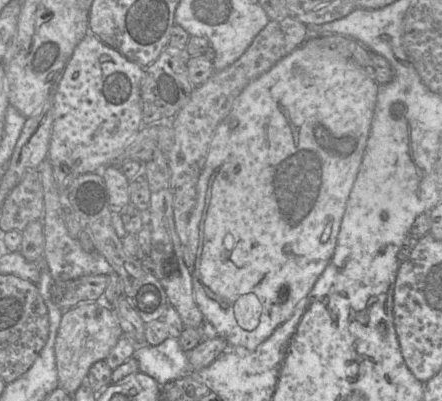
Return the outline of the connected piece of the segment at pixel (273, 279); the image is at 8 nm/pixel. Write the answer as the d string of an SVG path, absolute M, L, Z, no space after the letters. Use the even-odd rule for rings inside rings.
M310 36L301 46L281 59L268 72L249 84L235 100L229 115L217 127L207 159L197 183L197 201L188 224L189 273L192 278L194 300L205 324L217 336L226 340L229 347L254 351L283 324L305 298L332 257L347 202L356 181L367 142L375 108L378 84L367 73L337 51L323 47L320 37Z

